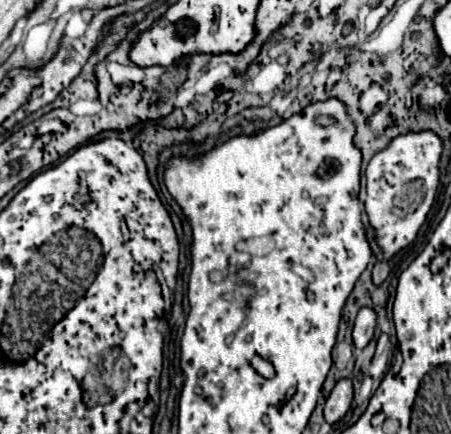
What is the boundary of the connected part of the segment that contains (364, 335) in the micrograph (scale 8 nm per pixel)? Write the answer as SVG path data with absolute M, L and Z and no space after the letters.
M361 308L355 318L355 326L353 326L353 340L357 348L365 348L369 344L369 340L375 334L375 326L377 326L375 310Z

